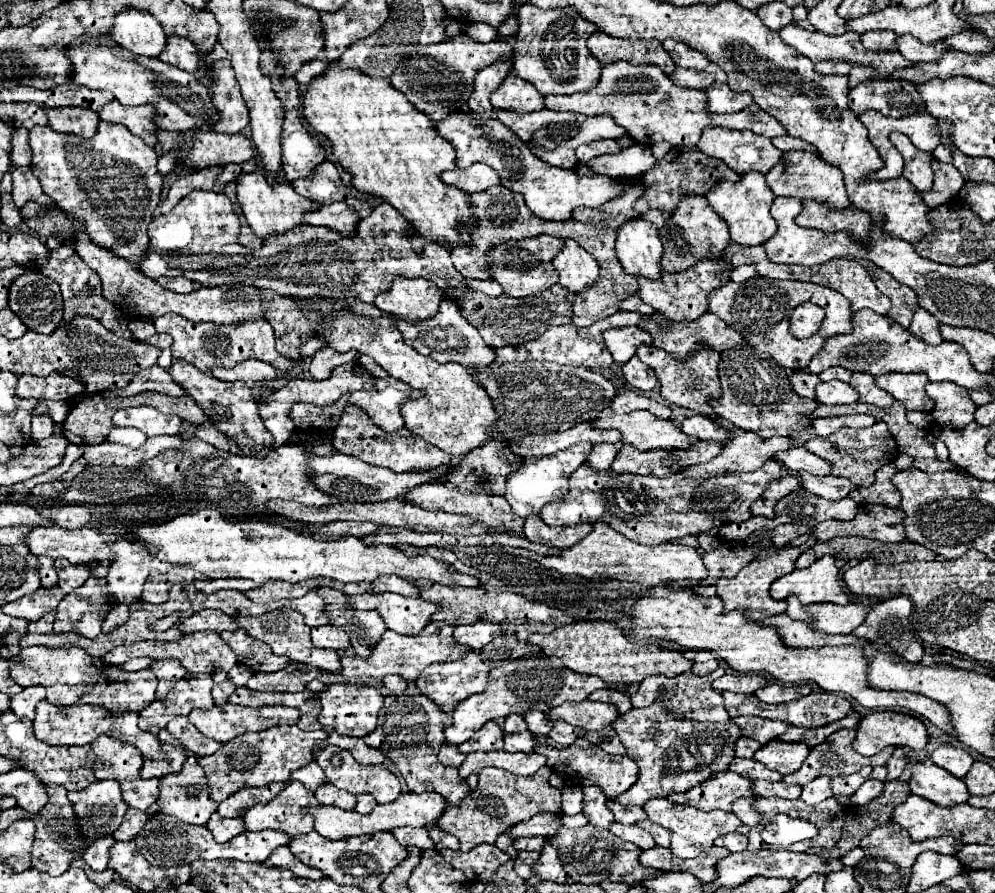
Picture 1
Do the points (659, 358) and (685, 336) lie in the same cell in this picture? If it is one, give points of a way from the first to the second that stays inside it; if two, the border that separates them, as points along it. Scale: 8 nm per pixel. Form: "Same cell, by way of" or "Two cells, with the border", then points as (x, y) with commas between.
Two cells, with the border (653, 343), (657, 347), (671, 352), (673, 357), (680, 360), (685, 360), (689, 357), (698, 346), (708, 347), (721, 353)

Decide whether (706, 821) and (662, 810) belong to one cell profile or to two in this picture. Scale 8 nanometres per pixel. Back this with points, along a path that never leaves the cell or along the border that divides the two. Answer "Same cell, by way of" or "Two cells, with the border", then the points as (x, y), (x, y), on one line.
Same cell, by way of (683, 815)

